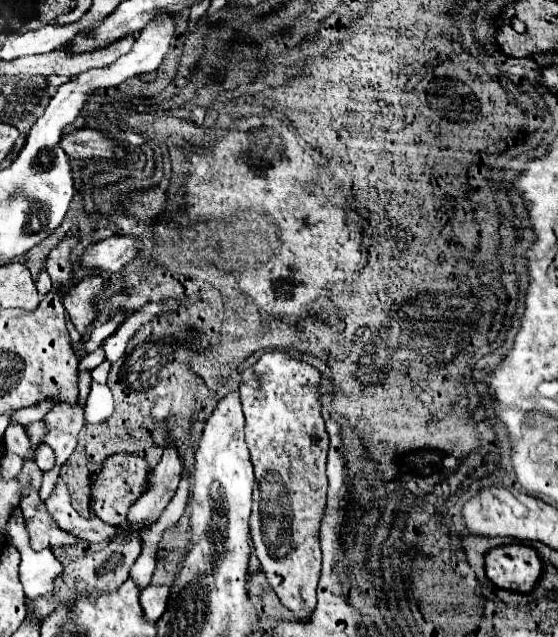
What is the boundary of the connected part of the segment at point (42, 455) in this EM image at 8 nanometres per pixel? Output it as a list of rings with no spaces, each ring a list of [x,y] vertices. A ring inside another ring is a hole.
[[[47,444],[39,447],[35,456],[35,462],[43,473],[52,469],[56,464],[54,452]]]

